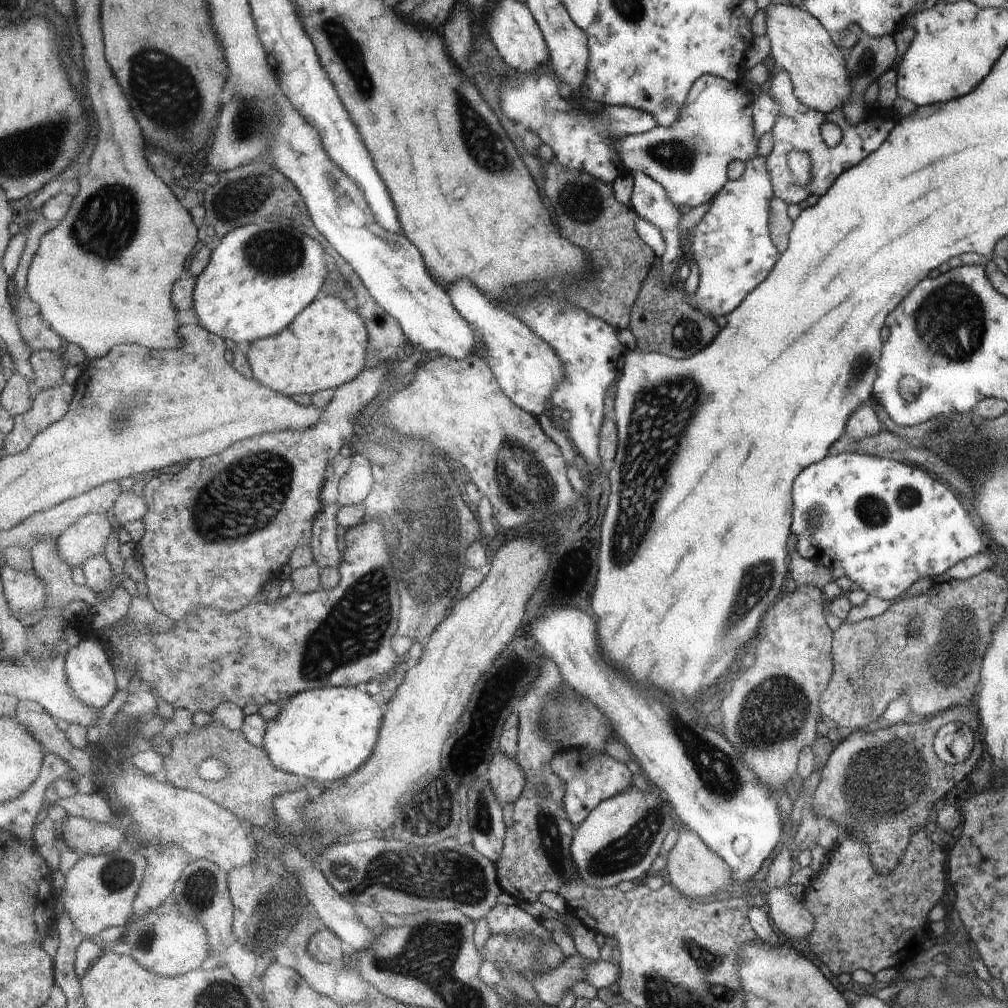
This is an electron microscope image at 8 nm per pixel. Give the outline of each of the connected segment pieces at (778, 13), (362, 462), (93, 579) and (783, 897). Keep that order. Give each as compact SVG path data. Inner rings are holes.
M778 5L768 10L766 18L767 34L771 42L772 58L776 60L776 66L784 69L789 74L791 85L797 99L812 110L828 114L842 108L851 100L853 95L850 75L846 70L846 55L840 50L828 34L828 31L808 11L792 5Z
M353 456L352 466L339 482L339 496L334 504L344 506L366 502L377 484L372 463L365 456Z
M106 554L93 556L84 566L83 570L87 579L86 586L101 595L101 602L108 602L114 596L117 587L117 574L113 563Z
M790 885L770 888L765 896L768 903L766 911L783 933L784 940L800 941L812 932L815 920L803 903L790 893L789 887Z

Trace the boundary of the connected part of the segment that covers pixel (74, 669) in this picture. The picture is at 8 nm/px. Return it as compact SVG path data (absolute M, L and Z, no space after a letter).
M84 637L80 644L68 652L67 678L79 699L100 710L112 702L114 694L119 690L116 676L114 676L113 661L107 648L100 641L92 640L92 638Z

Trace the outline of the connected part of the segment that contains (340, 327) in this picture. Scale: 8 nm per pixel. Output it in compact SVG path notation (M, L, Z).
M342 296L322 297L301 312L284 332L253 343L248 356L255 372L254 378L287 397L302 394L313 396L320 391L337 389L356 380L368 366L370 337L365 320L353 307L351 297L350 300Z

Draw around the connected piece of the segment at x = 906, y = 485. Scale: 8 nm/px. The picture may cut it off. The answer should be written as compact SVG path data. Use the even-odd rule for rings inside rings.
M849 451L834 456L827 455L824 460L802 470L792 486L794 522L791 533L798 538L796 550L802 558L812 560L831 571L834 567L841 566L854 586L869 596L892 602L918 578L932 579L985 549L978 522L974 522L974 516L970 516L954 492L950 492L952 487L946 482L910 462L903 463ZM812 515L819 516L814 529L809 526Z

